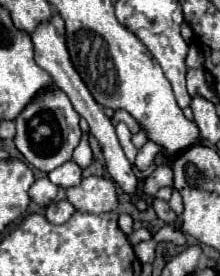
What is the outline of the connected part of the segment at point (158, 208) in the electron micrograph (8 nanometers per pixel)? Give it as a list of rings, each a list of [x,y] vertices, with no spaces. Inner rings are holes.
[[[154,199],[154,201],[152,201],[152,209],[154,209],[156,215],[158,215],[162,221],[166,221],[166,223],[170,223],[170,221],[176,219],[174,211],[172,211],[172,209],[168,207],[168,203],[162,201],[162,199]]]

